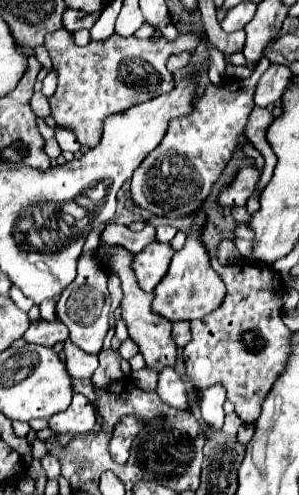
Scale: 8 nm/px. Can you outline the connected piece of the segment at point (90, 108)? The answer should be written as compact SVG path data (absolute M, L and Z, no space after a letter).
M64 28L48 34L44 46L52 58L54 68L58 70L58 88L54 96L48 98L52 118L60 128L70 128L82 146L96 148L102 138L104 120L140 102L148 102L160 94L170 92L174 88L174 76L168 74L166 60L174 52L192 52L192 48L198 48L200 42L202 36L198 32L182 32L176 40L166 40L164 36L142 40L136 36L122 38L112 34L108 40L90 42L88 46L80 48L74 44L72 34Z

